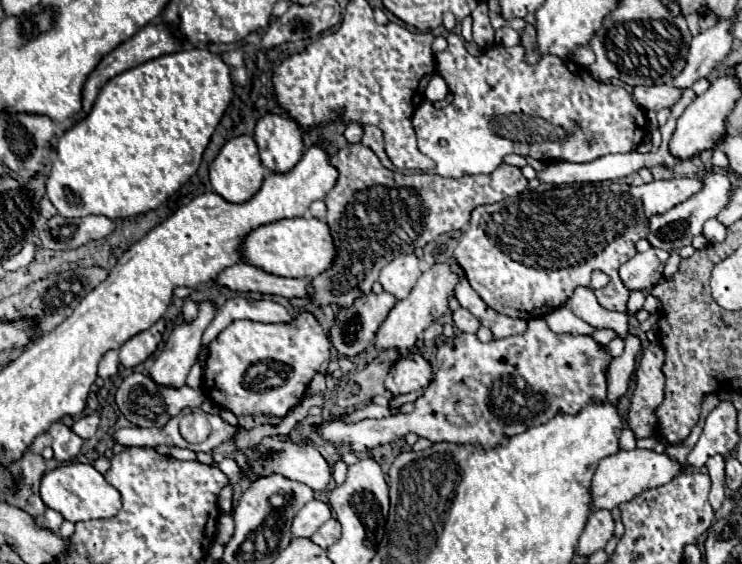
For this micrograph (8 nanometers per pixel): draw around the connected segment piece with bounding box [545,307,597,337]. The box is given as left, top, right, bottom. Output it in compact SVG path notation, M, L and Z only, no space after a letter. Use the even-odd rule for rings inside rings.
M559 307L559 309L553 309L551 313L545 315L547 319L547 325L555 331L555 333L569 333L569 335L591 335L593 331L593 325L581 321L577 315L573 315L569 309L565 307Z

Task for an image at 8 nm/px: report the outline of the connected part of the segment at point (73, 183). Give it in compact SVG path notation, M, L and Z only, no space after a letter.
M185 49L151 59L107 81L91 113L61 133L57 155L47 177L47 197L63 217L105 215L125 219L157 209L199 169L203 151L233 99L230 68L221 57Z

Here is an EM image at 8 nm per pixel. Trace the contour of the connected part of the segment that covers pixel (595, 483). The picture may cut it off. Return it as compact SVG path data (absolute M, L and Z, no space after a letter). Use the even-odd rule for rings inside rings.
M633 449L633 451L617 451L599 461L593 481L591 481L591 509L615 509L621 503L637 497L645 489L653 489L669 483L673 477L681 473L681 465L671 461L667 455L653 453L649 449Z

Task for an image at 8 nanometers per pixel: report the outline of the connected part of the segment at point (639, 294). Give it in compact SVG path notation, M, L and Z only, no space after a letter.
M643 289L643 291L633 291L631 295L629 295L629 301L627 301L627 315L629 317L633 317L641 307L643 307L643 301L645 301L645 295L649 293L649 289Z

